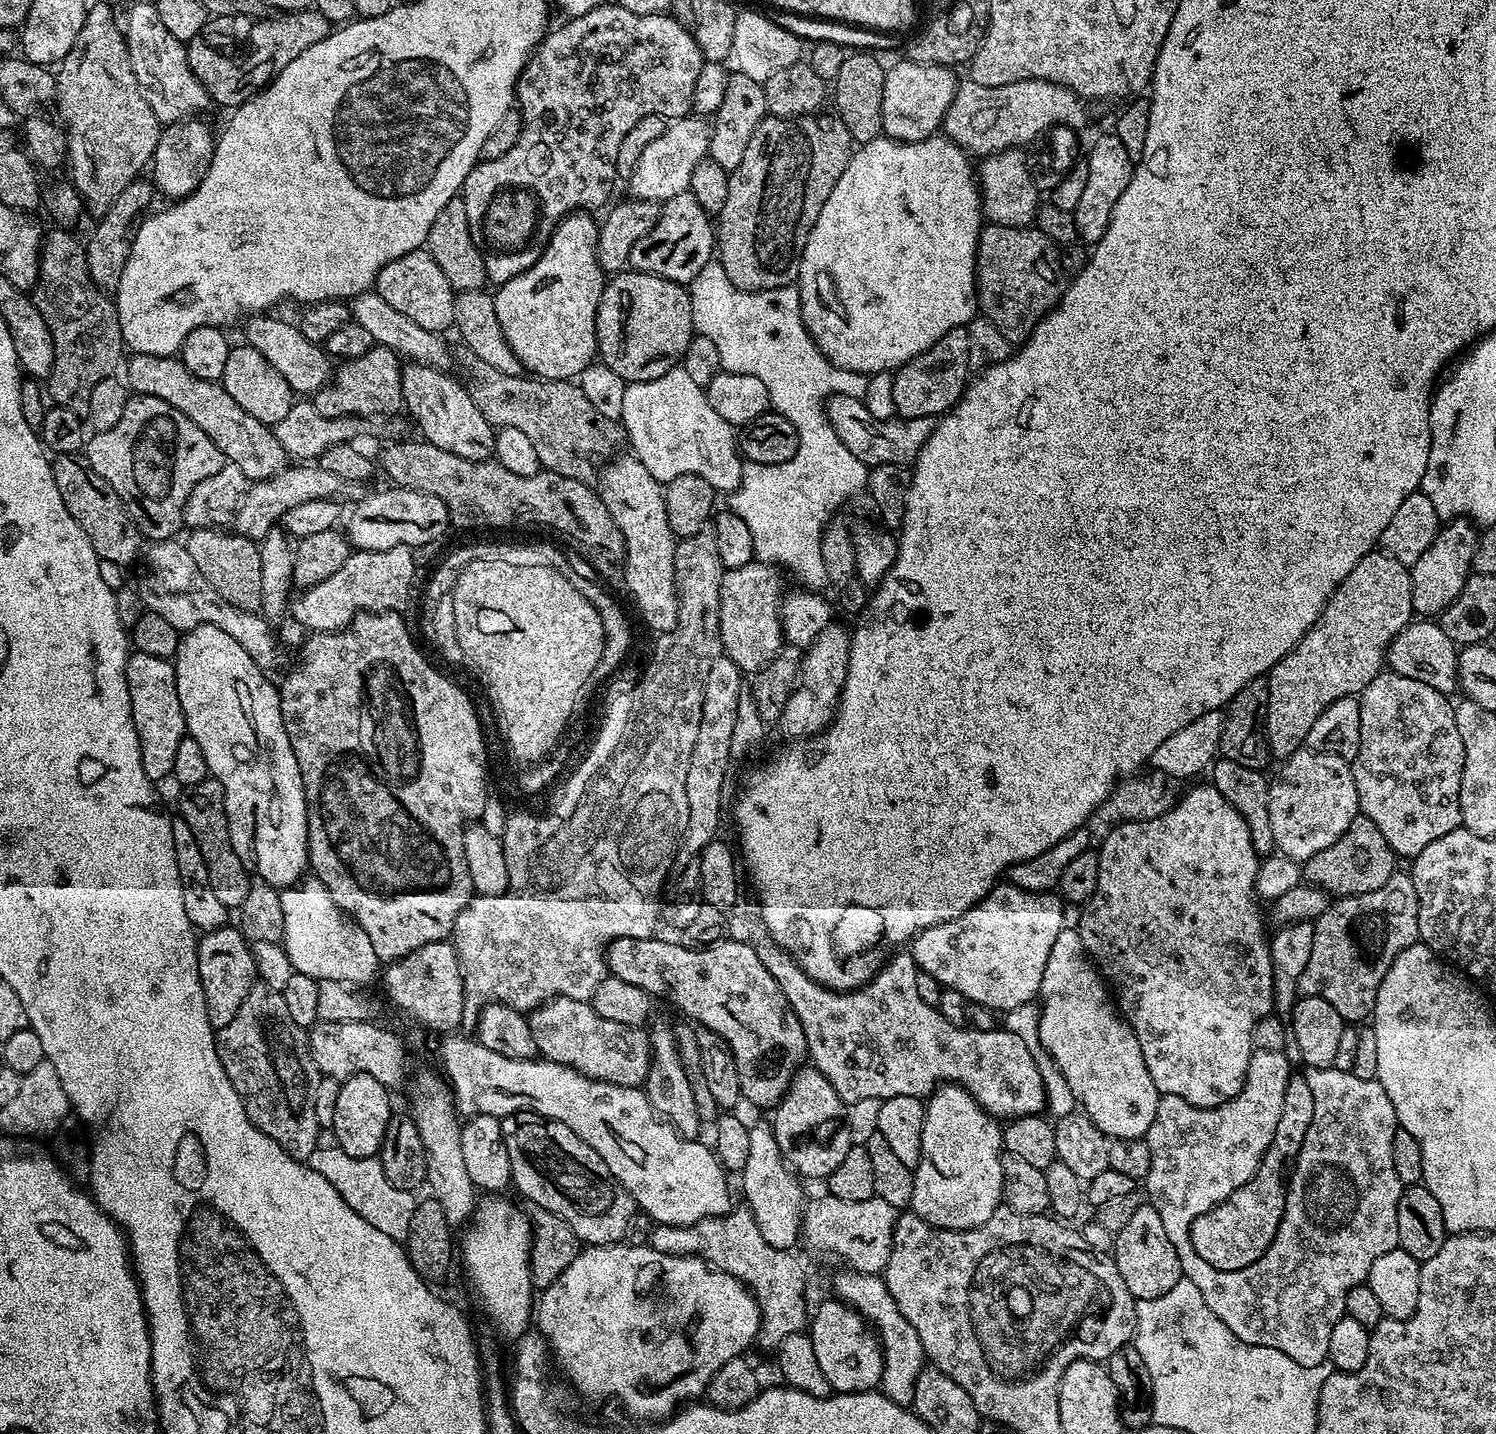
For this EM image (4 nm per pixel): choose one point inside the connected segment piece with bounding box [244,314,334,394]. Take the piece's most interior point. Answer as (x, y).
(305, 365)

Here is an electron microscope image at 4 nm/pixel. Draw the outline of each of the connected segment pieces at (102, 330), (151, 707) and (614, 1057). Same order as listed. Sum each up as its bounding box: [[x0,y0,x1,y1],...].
[[30,231,126,414],[126,651,186,782],[528,996,648,1088]]

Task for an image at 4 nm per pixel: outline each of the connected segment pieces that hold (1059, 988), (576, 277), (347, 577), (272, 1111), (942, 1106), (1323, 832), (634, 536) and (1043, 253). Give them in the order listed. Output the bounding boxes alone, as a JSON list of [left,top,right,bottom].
[[1038,927,1162,1140],[494,210,606,380],[290,546,416,633],[216,982,322,1161],[911,1084,1004,1232],[1270,747,1360,862],[598,455,680,634],[976,223,1066,346]]

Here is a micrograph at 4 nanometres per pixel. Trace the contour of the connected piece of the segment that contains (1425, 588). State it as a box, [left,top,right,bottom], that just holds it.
[1410,519,1480,618]

